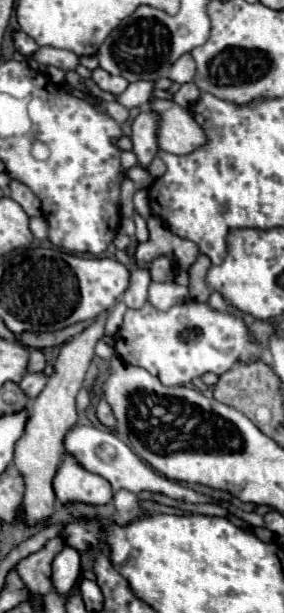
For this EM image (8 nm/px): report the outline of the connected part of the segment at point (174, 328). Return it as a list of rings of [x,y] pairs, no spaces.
[[[149,301],[141,309],[127,309],[123,325],[115,333],[115,351],[123,361],[143,367],[151,375],[157,375],[163,385],[189,385],[191,379],[201,377],[209,371],[221,375],[237,363],[247,363],[251,359],[265,357],[265,351],[251,339],[243,319],[233,317],[229,313],[213,311],[207,303],[197,301],[177,303],[167,311],[157,311]]]

